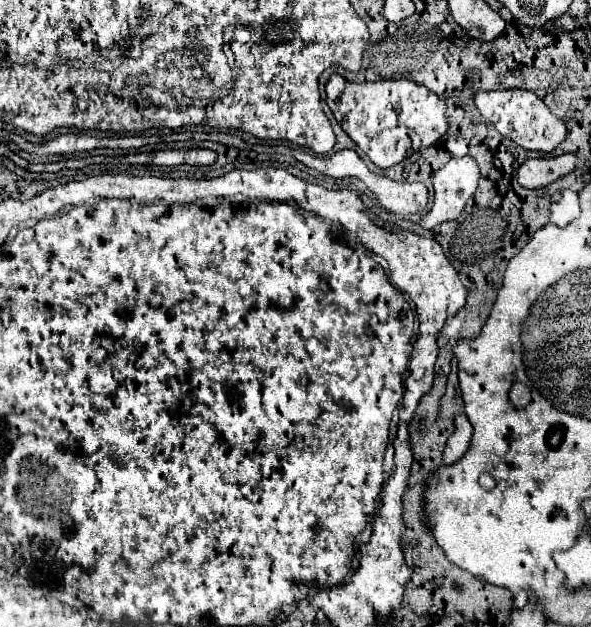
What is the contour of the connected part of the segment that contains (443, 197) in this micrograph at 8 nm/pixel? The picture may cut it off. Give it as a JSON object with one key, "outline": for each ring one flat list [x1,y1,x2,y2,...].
{"outline":[[471,155,451,159,433,177,433,209,419,221,419,225,433,229,439,223,455,221,461,215,467,199,475,193,479,179,481,171]]}

